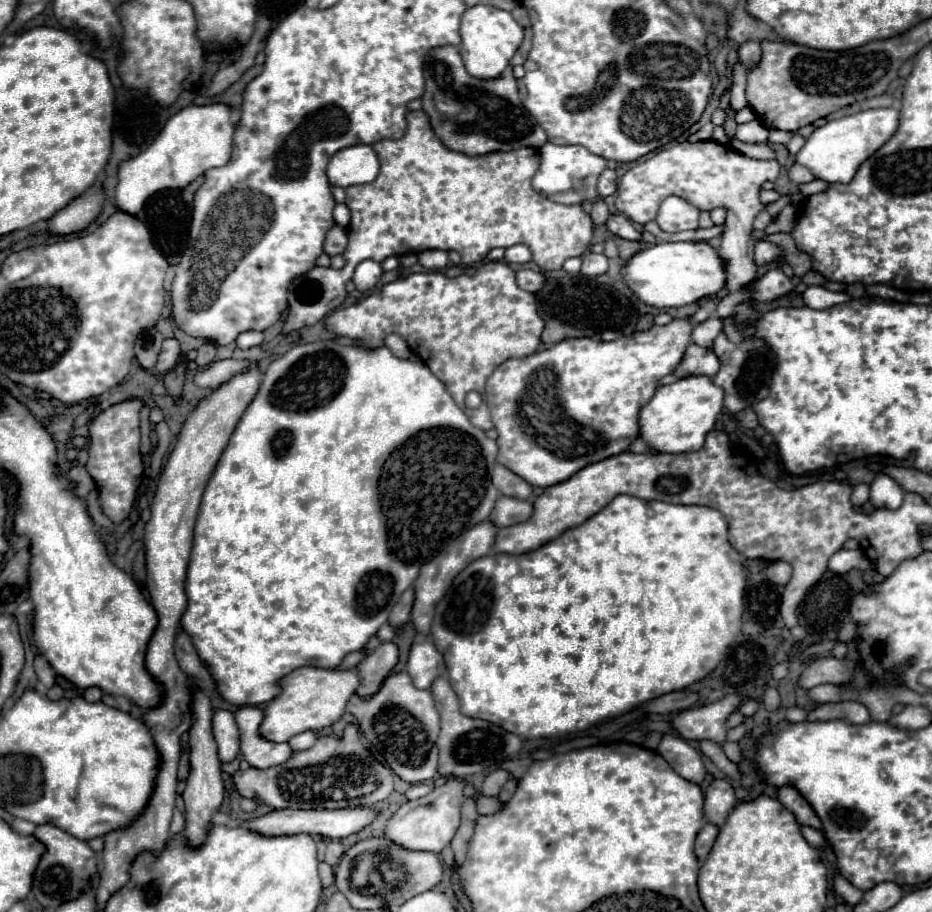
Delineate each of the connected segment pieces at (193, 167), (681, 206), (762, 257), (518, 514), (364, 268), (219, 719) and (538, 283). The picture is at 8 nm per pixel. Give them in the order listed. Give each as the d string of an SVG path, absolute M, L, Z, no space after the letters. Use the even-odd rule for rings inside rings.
M227 104L187 106L173 114L147 150L119 164L115 186L115 200L119 210L137 216L145 200L155 192L185 188L205 170L225 166L231 158L233 132L235 124L231 124L231 108Z
M669 196L663 200L659 214L657 214L657 224L663 232L681 232L681 230L695 230L697 220L699 220L699 208L689 204L687 200L679 196Z
M757 240L753 252L755 252L753 260L755 260L757 266L765 266L765 264L773 262L779 256L779 248L775 244L767 242L767 240Z
M501 496L495 502L495 508L493 508L489 520L493 520L493 524L497 524L497 528L503 528L503 526L513 526L513 524L529 520L531 512L533 512L533 504L529 500Z
M363 260L355 268L353 282L355 282L357 290L371 290L379 282L381 274L383 274L383 270L381 270L381 264L379 262L375 262L375 260Z
M215 710L213 714L213 736L219 746L219 760L231 762L239 754L239 728L233 712Z
M521 268L515 274L515 278L517 278L517 286L527 290L527 292L537 292L543 286L543 282L545 282L541 272L535 272L535 270L529 270L529 268Z

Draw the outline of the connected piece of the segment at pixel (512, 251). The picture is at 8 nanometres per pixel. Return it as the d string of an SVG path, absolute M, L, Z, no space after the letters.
M515 244L505 248L505 260L509 264L525 264L531 260L531 250L525 244Z

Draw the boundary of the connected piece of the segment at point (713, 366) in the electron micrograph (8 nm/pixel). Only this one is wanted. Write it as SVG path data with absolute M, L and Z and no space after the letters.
M689 344L687 352L673 372L677 378L687 378L687 376L715 376L719 370L719 360L711 348L701 348L697 344Z

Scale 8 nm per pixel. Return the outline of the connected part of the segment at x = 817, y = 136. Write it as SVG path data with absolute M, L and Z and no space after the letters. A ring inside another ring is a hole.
M875 108L875 110L863 110L839 120L831 120L821 128L815 128L815 132L807 138L805 146L795 154L795 160L799 164L805 164L815 178L825 182L843 182L847 184L853 180L857 168L873 154L893 132L899 124L899 110L897 108Z

